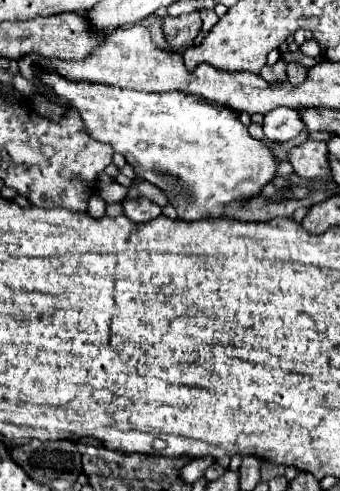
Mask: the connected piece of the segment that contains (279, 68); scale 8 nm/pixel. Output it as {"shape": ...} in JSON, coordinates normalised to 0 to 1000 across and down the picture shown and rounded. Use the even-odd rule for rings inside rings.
{"shape":[[[818,122],[806,134],[776,134],[765,155],[782,167],[835,167],[841,163],[841,126]]]}

